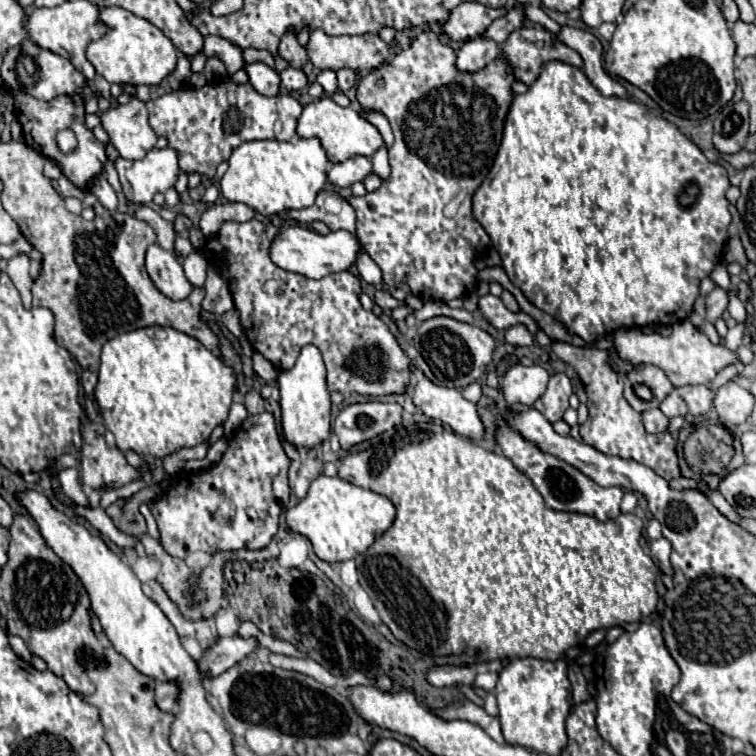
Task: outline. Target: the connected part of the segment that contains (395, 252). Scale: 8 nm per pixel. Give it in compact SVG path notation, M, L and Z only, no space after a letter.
M423 30L419 32L419 36L415 38L415 42L405 48L403 52L399 52L395 56L395 60L391 64L385 64L381 66L379 70L375 72L369 72L365 76L361 76L359 84L357 84L357 102L361 106L367 106L371 110L377 110L377 112L383 112L393 128L393 136L395 136L395 142L393 146L389 148L389 162L391 162L391 176L387 180L383 180L381 188L371 192L371 194L365 194L365 196L351 196L347 202L357 210L357 238L361 240L361 244L365 246L367 254L379 264L379 268L383 270L383 282L389 286L389 288L399 288L399 286L409 286L411 294L423 298L423 300L443 300L443 302L449 302L453 298L465 298L467 294L471 294L475 288L477 288L477 282L479 282L479 276L477 276L477 268L475 268L475 261L479 258L483 258L488 248L491 247L491 240L487 236L487 232L481 228L481 224L473 218L471 214L471 196L473 192L479 188L479 184L483 182L483 178L487 176L489 168L493 166L493 160L495 160L495 154L499 150L499 144L501 144L501 134L503 134L503 122L505 122L505 114L507 114L507 108L509 108L509 102L511 102L511 76L507 76L507 64L503 64L503 60L493 60L487 68L483 68L483 72L473 72L473 74L467 74L467 72L455 72L455 52L441 44L439 42L439 36L431 30Z

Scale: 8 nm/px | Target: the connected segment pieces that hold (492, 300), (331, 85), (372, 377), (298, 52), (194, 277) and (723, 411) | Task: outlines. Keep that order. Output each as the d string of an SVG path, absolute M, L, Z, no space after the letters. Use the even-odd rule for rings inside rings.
M487 294L487 296L483 296L483 298L479 300L479 310L481 310L483 318L485 318L491 326L495 326L497 330L507 330L507 328L511 328L511 326L518 323L524 324L532 335L535 335L538 330L538 326L529 328L529 324L536 324L529 315L522 311L518 313L509 312L509 310L503 306L501 298L495 298L495 296L491 296L491 294Z
M323 70L319 76L317 76L317 82L325 88L325 94L327 96L333 96L337 92L337 76L333 70Z
M255 218L249 220L249 222L245 222L245 224L239 224L239 222L225 222L225 224L221 226L219 234L217 234L215 238L211 238L211 240L203 246L203 250L209 250L209 254L211 254L213 260L225 258L225 262L221 264L221 272L223 272L223 278L229 282L235 308L237 308L239 314L241 314L241 324L243 324L243 328L245 328L245 334L247 334L249 342L253 344L253 348L255 348L259 354L263 354L277 370L289 370L289 368L293 368L293 364L295 364L295 360L297 360L297 356L299 356L299 350L301 350L303 346L307 346L307 344L315 344L315 346L321 350L323 360L325 360L325 366L327 366L327 386L329 386L329 390L337 390L337 392L343 392L343 394L345 394L345 392L359 392L359 394L363 394L363 396L385 396L385 394L401 394L401 392L405 392L405 388L407 388L407 384L409 384L409 362L411 362L411 358L407 358L405 352L399 348L399 344L397 344L397 340L393 338L393 334L389 332L387 324L383 324L377 316L373 316L373 312L363 310L363 306L361 306L361 302L359 302L359 294L361 294L361 282L359 282L359 278L353 276L353 274L347 272L347 270L345 270L345 272L327 274L323 280L307 280L305 276L299 276L299 274L293 274L293 272L283 272L283 270L281 270L279 266L275 266L275 264L269 260L269 256L267 256L267 248L269 248L269 226L273 226L273 224L263 224L263 222L255 220ZM369 348L375 348L375 356L365 356L365 354L363 354L363 352L367 352Z
M289 28L279 44L279 54L293 66L293 68L303 68L303 64L307 62L307 54L305 48L297 42L297 34L293 28Z
M191 252L185 262L183 262L183 268L185 268L185 276L187 280L197 286L197 288L203 288L205 286L205 270L207 270L207 260L201 252Z
M735 382L723 384L713 398L713 406L721 420L729 420L733 424L741 424L751 416L755 398L749 390L737 386Z

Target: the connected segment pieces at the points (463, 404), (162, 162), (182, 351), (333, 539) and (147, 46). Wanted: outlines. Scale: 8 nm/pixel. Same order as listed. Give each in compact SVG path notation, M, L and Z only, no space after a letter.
M423 380L413 388L413 404L421 408L425 416L449 424L455 434L467 438L483 436L483 424L477 416L475 404L465 400L459 390L443 388Z
M153 148L141 160L117 158L115 168L125 198L135 206L149 204L157 192L165 194L173 188L179 174L177 152L173 148Z
M147 326L117 334L103 346L95 402L99 406L103 424L113 432L119 450L133 450L139 456L165 458L179 448L197 446L207 440L211 432L227 420L233 390L233 370L225 366L213 352L209 352L199 340L173 328Z
M325 474L317 476L311 482L307 496L295 508L287 510L289 529L307 537L315 548L315 554L325 562L343 562L365 552L373 540L393 524L393 520L395 506L391 500Z
M117 6L101 10L101 16L101 22L105 22L109 30L105 36L93 40L87 46L87 60L95 66L97 74L117 84L157 86L167 74L173 72L177 62L177 50L173 42L157 26Z

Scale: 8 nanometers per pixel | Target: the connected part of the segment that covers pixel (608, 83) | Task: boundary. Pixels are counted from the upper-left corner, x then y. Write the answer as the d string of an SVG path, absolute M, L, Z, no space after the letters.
M563 26L559 30L559 34L557 34L557 40L561 44L567 44L569 48L573 48L573 50L577 50L581 54L581 58L583 58L583 72L599 88L601 94L631 98L625 92L625 88L617 80L607 76L607 72L603 70L603 66L601 66L601 52L603 52L603 48L601 48L599 40L591 32L579 30L579 28L571 28L571 26Z

